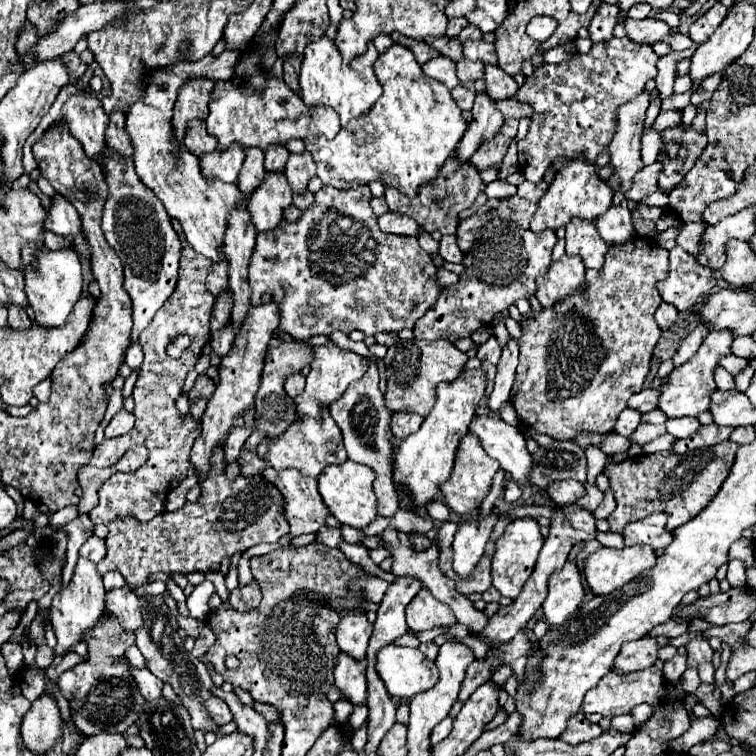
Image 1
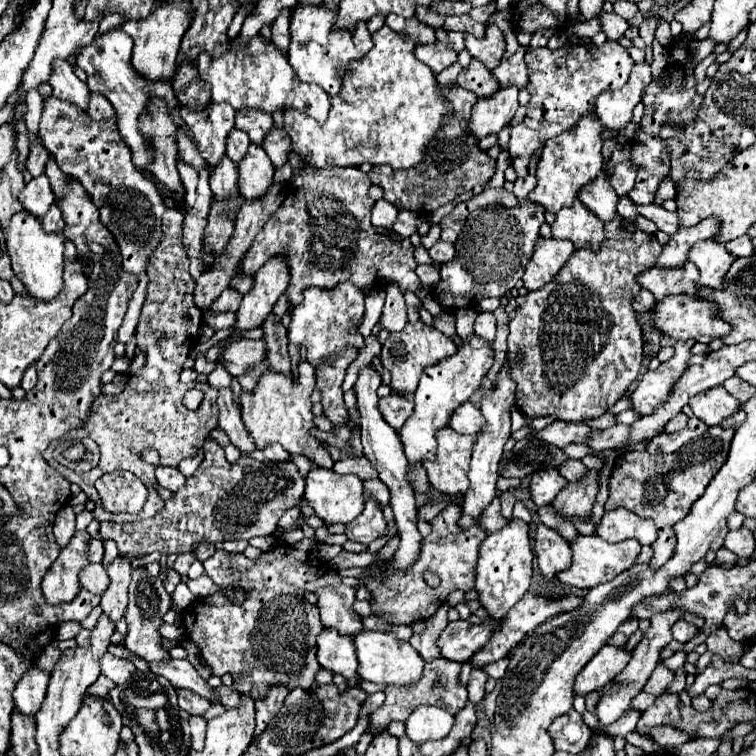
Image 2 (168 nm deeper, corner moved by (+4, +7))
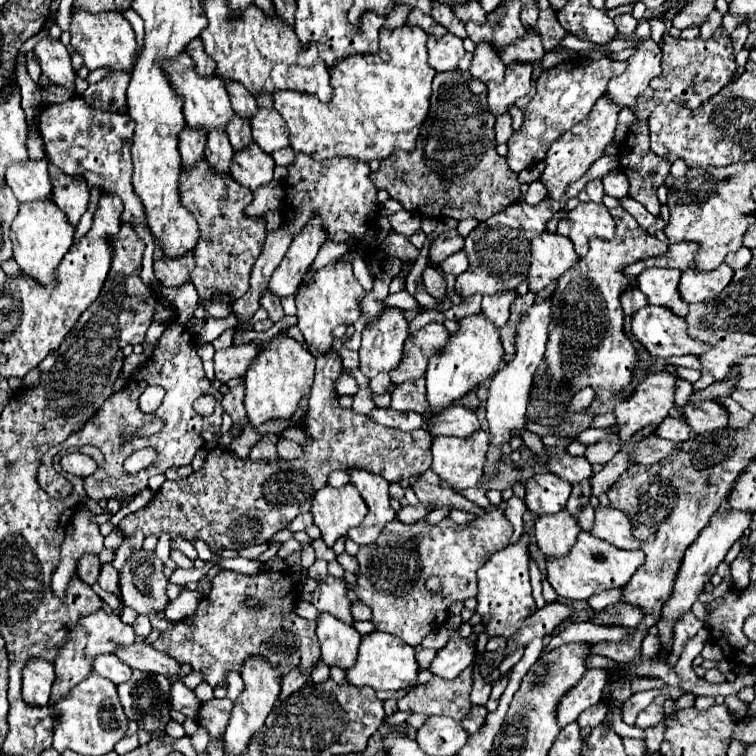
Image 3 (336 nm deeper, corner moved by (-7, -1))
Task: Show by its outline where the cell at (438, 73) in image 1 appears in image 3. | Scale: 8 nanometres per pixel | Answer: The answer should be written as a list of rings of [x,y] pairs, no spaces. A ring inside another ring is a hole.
[[[451,33],[443,35],[441,39],[429,37],[427,43],[429,49],[429,65],[435,71],[451,71],[457,67],[459,59],[465,55],[463,41]]]

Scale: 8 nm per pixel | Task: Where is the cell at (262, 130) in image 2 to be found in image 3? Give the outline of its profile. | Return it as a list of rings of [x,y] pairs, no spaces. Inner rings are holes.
[[[227,81],[225,83],[227,87],[227,93],[229,93],[229,99],[231,99],[231,107],[237,115],[241,115],[243,119],[251,119],[251,115],[257,111],[257,103],[255,103],[255,97],[251,97],[251,93],[239,85],[239,83],[231,83]]]

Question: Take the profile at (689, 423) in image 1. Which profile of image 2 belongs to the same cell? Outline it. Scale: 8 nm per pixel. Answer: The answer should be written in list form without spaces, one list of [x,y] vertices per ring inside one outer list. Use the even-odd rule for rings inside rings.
[[[680,411],[676,417],[672,417],[666,425],[664,425],[664,431],[666,433],[674,433],[674,431],[680,431],[680,429],[684,429],[686,427],[686,423],[688,423],[688,417]]]

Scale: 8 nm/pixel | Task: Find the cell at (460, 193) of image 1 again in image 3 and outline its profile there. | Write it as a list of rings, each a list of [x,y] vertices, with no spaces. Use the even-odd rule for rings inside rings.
[[[451,69],[445,73],[437,73],[433,79],[431,107],[427,119],[421,125],[419,139],[413,151],[395,149],[387,159],[381,161],[379,169],[371,173],[371,181],[377,189],[385,189],[391,199],[403,203],[407,211],[417,211],[427,217],[451,217],[455,221],[477,219],[479,223],[487,221],[487,217],[503,211],[511,203],[521,197],[521,185],[517,181],[517,173],[507,167],[507,161],[495,151],[495,117],[487,105],[487,87],[473,79],[469,71]]]

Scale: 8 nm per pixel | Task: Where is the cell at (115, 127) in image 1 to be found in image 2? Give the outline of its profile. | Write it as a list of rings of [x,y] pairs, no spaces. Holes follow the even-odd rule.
[[[94,93],[94,95],[92,95],[92,103],[88,105],[88,115],[90,115],[94,121],[104,121],[104,119],[116,117],[116,111],[114,111],[114,107],[108,103],[108,99],[104,99],[102,95]]]

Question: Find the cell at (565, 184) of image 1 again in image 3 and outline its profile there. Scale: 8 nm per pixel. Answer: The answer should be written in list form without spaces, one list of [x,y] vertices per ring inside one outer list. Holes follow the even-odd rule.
[[[603,95],[601,99],[597,99],[595,107],[591,109],[591,113],[581,123],[571,127],[571,131],[565,131],[551,145],[551,149],[547,151],[547,157],[545,157],[545,171],[543,171],[543,177],[541,177],[541,181],[549,189],[549,197],[561,199],[567,185],[577,181],[579,177],[583,177],[585,171],[589,169],[589,165],[603,155],[605,147],[613,141],[613,133],[615,133],[615,127],[617,127],[617,115],[619,115],[617,103],[613,103],[607,95]]]

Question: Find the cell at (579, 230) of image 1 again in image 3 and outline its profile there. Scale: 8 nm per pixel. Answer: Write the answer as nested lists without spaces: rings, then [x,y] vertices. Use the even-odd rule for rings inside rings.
[[[579,203],[573,211],[569,211],[569,219],[561,221],[557,233],[569,237],[575,245],[575,253],[583,257],[587,255],[587,239],[593,235],[611,239],[615,235],[615,225],[607,207],[597,203]]]

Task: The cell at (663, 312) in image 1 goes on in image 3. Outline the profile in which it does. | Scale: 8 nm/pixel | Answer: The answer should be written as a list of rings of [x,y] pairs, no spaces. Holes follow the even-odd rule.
[[[629,287],[621,293],[621,307],[625,311],[625,315],[633,315],[637,309],[645,307],[647,299],[643,299],[643,293],[637,287]]]

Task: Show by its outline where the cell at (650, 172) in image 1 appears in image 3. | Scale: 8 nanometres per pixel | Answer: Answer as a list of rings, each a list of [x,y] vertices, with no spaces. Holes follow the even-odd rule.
[[[611,171],[603,177],[603,189],[607,195],[611,197],[625,197],[627,195],[627,175],[623,175],[623,171]]]

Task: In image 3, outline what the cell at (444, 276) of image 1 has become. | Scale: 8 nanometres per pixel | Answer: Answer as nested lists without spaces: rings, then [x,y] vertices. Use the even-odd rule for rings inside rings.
[[[427,267],[425,271],[423,271],[423,283],[425,283],[425,287],[427,287],[427,293],[431,295],[431,297],[443,297],[445,295],[445,275],[439,271],[439,269],[435,269],[435,267]]]

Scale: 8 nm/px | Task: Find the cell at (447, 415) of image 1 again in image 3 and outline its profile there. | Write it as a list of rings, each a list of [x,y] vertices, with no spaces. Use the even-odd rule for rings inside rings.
[[[483,313],[463,317],[457,321],[459,329],[449,335],[447,345],[429,359],[425,373],[427,379],[427,401],[431,403],[431,415],[437,415],[443,407],[451,407],[455,399],[463,397],[467,391],[477,389],[479,383],[501,367],[503,347],[499,341],[499,331]]]

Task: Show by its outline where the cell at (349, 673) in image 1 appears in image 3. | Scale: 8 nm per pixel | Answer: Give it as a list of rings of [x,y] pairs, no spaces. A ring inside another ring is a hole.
[[[319,613],[315,633],[321,645],[321,659],[325,665],[335,665],[341,669],[353,667],[361,641],[361,635],[353,629],[353,625],[343,623],[333,615]]]

